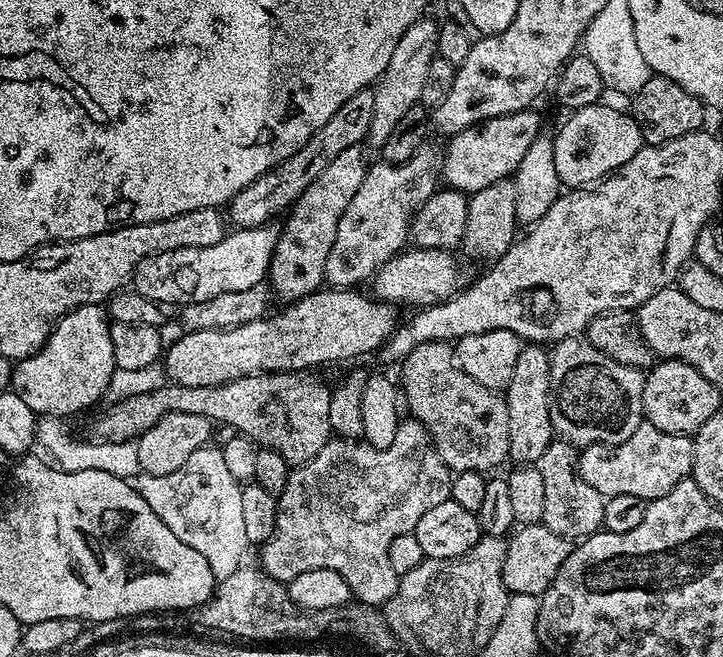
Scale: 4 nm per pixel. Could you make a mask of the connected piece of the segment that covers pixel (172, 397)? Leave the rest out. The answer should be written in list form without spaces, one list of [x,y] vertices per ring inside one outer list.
[[[262,372],[259,376],[243,376],[237,380],[231,380],[229,384],[218,386],[182,386],[165,382],[161,388],[150,390],[146,394],[136,394],[125,400],[109,403],[109,408],[104,408],[92,420],[91,439],[106,444],[127,444],[135,441],[150,426],[154,426],[169,412],[170,414],[202,414],[207,420],[217,425],[225,424],[239,435],[248,437],[260,448],[269,448],[282,458],[286,458],[289,466],[303,466],[309,464],[333,439],[334,433],[330,426],[330,398],[332,388],[324,385],[322,381],[315,380],[315,375],[304,372]]]

